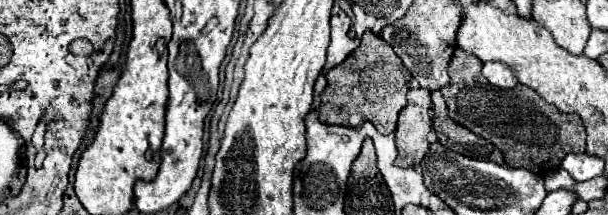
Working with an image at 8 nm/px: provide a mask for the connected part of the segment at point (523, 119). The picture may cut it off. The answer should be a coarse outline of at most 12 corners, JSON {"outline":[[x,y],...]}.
{"outline":[[455,50],[441,94],[457,124],[539,176],[585,152],[577,114],[495,88]]}

